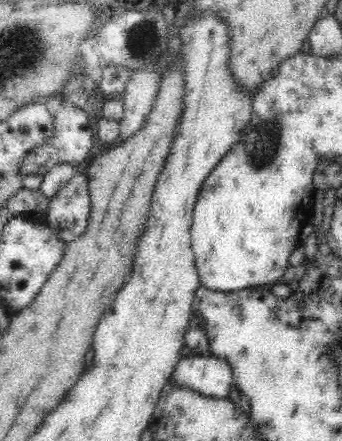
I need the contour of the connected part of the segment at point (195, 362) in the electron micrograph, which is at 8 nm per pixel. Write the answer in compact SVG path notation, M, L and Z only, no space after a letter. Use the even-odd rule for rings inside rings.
M191 354L175 365L170 381L177 388L189 388L201 397L223 401L229 398L233 376L223 358Z

